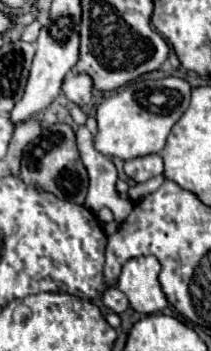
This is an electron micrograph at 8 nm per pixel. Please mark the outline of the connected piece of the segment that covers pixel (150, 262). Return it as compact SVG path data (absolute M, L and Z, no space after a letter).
M153 255L129 259L123 265L117 287L127 295L137 313L159 313L167 307L167 297L159 283L161 263Z

